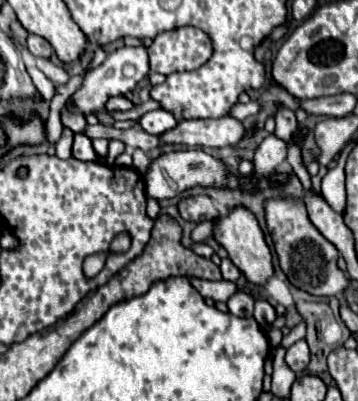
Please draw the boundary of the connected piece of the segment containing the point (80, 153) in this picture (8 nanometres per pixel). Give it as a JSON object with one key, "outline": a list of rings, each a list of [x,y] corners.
{"outline":[[[74,135],[74,145],[72,145],[72,155],[80,161],[98,161],[98,155],[92,147],[92,141],[86,135]]]}

